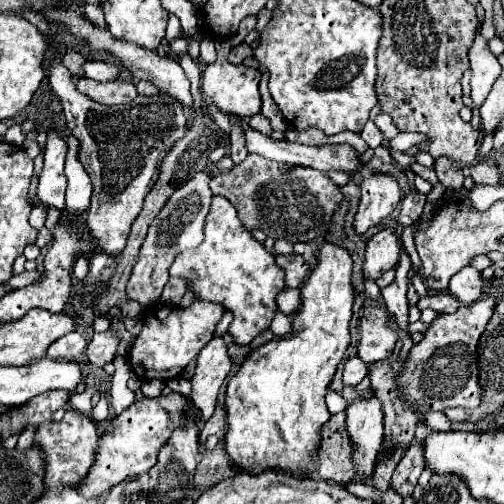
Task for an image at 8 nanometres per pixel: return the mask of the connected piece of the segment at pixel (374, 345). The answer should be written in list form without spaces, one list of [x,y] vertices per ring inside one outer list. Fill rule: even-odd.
[[[364,300],[364,318],[360,322],[362,338],[358,344],[358,356],[364,362],[384,360],[392,354],[396,344],[396,332],[386,326],[386,306],[384,302],[370,304]]]

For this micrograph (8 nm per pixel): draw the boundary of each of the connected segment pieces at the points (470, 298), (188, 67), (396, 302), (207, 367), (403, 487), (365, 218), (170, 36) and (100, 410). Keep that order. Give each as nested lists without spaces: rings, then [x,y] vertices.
[[[466,266],[464,270],[456,272],[452,278],[450,278],[450,286],[448,290],[462,302],[462,304],[472,304],[476,302],[480,296],[482,296],[482,276],[476,268],[472,266]]]
[[[188,53],[183,55],[183,58],[180,60],[180,65],[191,84],[191,92],[193,98],[195,99],[193,107],[195,109],[199,109],[203,103],[203,96],[200,89],[201,74],[199,66],[195,61],[192,60]]]
[[[400,248],[400,260],[396,266],[396,278],[390,286],[382,290],[382,298],[388,310],[396,316],[396,322],[402,330],[408,328],[408,300],[406,300],[406,278],[410,270],[410,258],[404,248]]]
[[[214,336],[198,354],[196,372],[192,376],[190,400],[200,410],[200,422],[206,422],[216,408],[216,396],[230,372],[232,360],[228,356],[228,346],[220,336]]]
[[[414,442],[410,450],[404,454],[400,464],[394,470],[394,476],[390,480],[390,488],[400,494],[402,498],[412,496],[418,476],[424,470],[424,456],[422,456],[422,442]]]
[[[374,172],[370,178],[364,178],[360,184],[360,192],[362,198],[354,228],[358,234],[366,234],[372,226],[380,224],[394,212],[402,198],[402,192],[398,180],[384,172]]]
[[[169,13],[168,17],[169,18],[168,18],[168,25],[166,28],[165,38],[168,41],[173,42],[176,39],[181,38],[182,28],[181,28],[180,21],[174,14]]]
[[[102,394],[99,402],[93,408],[91,419],[99,423],[103,423],[109,419],[109,403],[104,394]]]

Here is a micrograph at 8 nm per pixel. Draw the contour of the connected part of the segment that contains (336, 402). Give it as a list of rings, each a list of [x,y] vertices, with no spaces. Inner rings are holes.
[[[328,390],[328,394],[326,394],[326,406],[328,406],[328,410],[330,410],[330,414],[336,414],[336,412],[342,412],[342,410],[346,410],[346,400],[338,394],[338,392],[334,392],[334,390]]]

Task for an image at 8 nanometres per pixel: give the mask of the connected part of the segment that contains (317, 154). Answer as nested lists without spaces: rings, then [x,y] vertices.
[[[230,116],[230,122],[240,122],[246,130],[246,148],[250,154],[260,154],[268,160],[276,160],[276,162],[284,162],[284,164],[290,164],[290,166],[310,166],[310,168],[316,168],[320,172],[326,172],[326,170],[340,170],[340,172],[356,172],[358,168],[358,152],[348,146],[348,144],[326,144],[326,146],[306,146],[306,144],[296,144],[296,142],[278,142],[278,140],[272,140],[270,136],[264,136],[256,130],[252,130],[248,126],[246,120],[240,120],[238,116]]]

